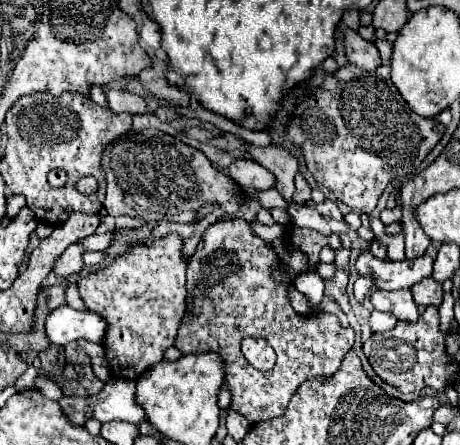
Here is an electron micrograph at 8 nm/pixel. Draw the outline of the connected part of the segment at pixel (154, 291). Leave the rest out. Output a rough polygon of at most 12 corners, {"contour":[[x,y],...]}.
{"contour":[[182,238],[80,278],[108,324],[112,378],[136,380],[184,316]]}

